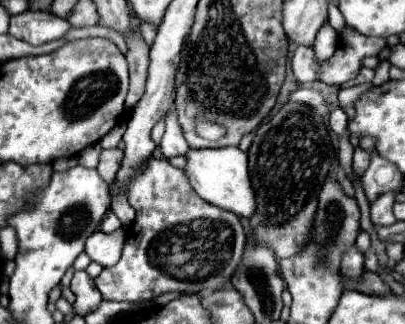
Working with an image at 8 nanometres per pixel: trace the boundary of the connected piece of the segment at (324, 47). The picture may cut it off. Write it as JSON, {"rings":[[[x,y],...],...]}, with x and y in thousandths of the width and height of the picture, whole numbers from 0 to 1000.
{"rings":[[[800,74],[795,93],[785,99],[780,136],[775,136],[780,191],[785,191],[785,198],[805,191],[805,185],[830,160],[830,142],[835,142],[835,111],[830,111],[830,99],[820,93],[815,74]]]}

